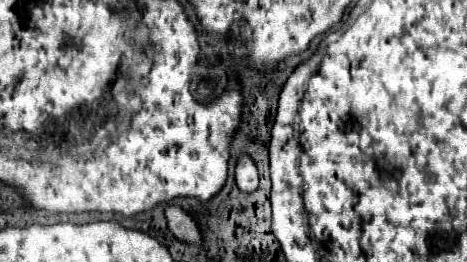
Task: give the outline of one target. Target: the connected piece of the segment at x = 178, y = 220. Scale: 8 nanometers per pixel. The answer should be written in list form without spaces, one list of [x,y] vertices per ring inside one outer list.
[[[173,204],[165,206],[165,218],[167,218],[167,226],[175,238],[179,238],[183,242],[191,242],[191,244],[199,244],[203,240],[197,224],[183,208],[173,206]]]

